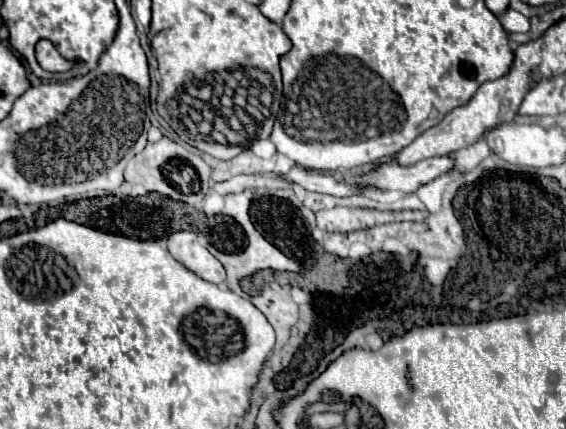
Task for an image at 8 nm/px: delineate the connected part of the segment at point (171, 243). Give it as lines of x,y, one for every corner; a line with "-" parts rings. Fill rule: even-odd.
174,232
168,238
168,250
176,260
196,272
200,278
212,284
222,284
226,280
224,266
198,242
194,232

